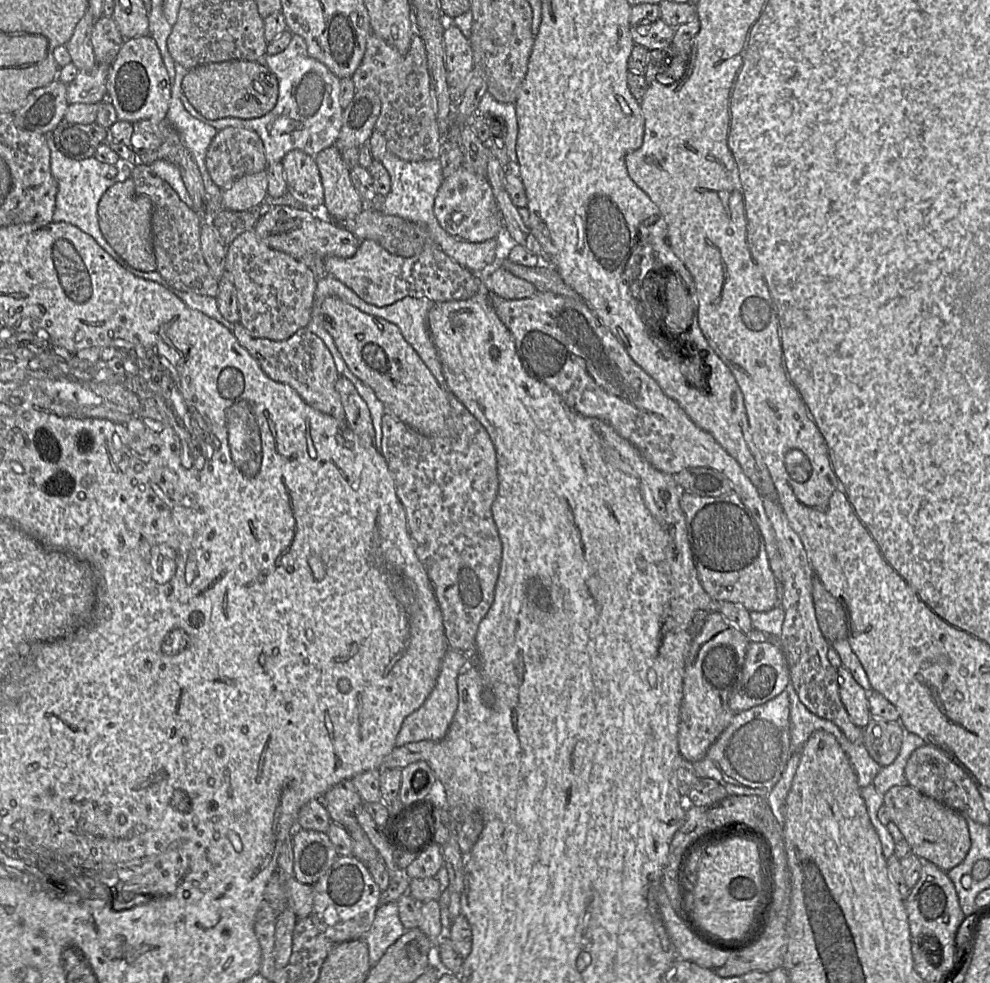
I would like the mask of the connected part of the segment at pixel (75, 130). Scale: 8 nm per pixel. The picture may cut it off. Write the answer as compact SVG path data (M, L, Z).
M62 120L50 136L56 148L66 157L83 160L94 157L97 147L108 137L108 130L96 122L79 124Z

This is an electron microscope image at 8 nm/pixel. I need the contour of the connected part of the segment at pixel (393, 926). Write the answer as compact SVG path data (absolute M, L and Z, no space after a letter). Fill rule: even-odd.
M396 902L378 906L373 924L365 935L371 967L379 962L388 947L395 943L406 931L401 923Z

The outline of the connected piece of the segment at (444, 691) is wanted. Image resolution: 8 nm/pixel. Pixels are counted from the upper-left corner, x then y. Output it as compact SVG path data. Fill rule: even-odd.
M449 647L442 660L440 672L433 690L422 706L404 719L396 737L395 744L397 747L426 740L439 741L445 737L458 708L457 678L467 664L468 657L466 654Z

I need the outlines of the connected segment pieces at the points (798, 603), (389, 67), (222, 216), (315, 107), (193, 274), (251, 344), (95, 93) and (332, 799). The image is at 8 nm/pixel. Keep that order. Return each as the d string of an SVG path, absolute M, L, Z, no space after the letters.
M763 498L763 506L783 560L783 598L780 605L785 611L785 618L777 644L785 655L790 681L800 701L810 712L833 722L853 744L864 744L864 731L851 721L840 698L837 668L827 657L830 644L819 628L813 602L814 569L778 500Z
M372 32L367 38L361 63L351 79L356 91L370 88L377 93L381 110L375 130L385 137L387 151L409 162L440 158L442 138L437 123L437 102L431 97L427 55L417 32L413 34L405 55Z
M265 202L254 209L233 212L226 209L218 210L212 216L212 224L217 229L223 243L228 246L240 234L253 230L258 219L264 212Z
M294 34L289 45L281 53L265 55L268 69L278 81L278 98L275 107L266 115L255 119L222 118L209 120L201 115L181 94L184 108L194 118L217 131L228 127L254 131L261 138L267 166L281 162L291 150L297 149L315 157L320 151L333 146L337 141L343 123L343 108L340 105L340 78L334 75L322 62L311 57L305 40Z
M136 163L130 168L130 179L136 190L146 195L152 203L152 245L157 271L172 287L186 293L215 297L218 280L211 274L201 250L200 227L203 219L181 201L178 194L149 165Z
M241 323L233 325L233 335L238 343L258 362L270 379L293 388L312 408L337 420L346 420L340 395L335 388L340 374L330 351L318 336L304 327L286 340L274 341L251 336Z
M98 63L91 70L80 70L76 78L67 85L68 103L99 104L107 99L107 77L109 70L110 65Z
M352 779L343 780L331 787L322 797L332 822L345 828L350 816L357 816L357 809L364 805Z

